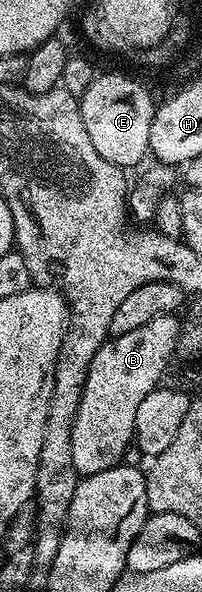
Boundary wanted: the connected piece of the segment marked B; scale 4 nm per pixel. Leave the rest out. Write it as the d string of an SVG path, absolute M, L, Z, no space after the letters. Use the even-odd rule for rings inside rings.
M176 314L154 316L154 320L142 324L142 328L134 328L134 332L122 332L109 337L102 348L94 352L94 360L90 360L90 368L86 372L82 400L74 416L74 437L70 443L74 447L74 468L79 474L83 476L106 472L106 468L121 465L125 461L128 447L133 445L136 437L138 408L142 405L142 400L146 400L146 396L165 381L164 373L176 358L179 331L180 318Z

